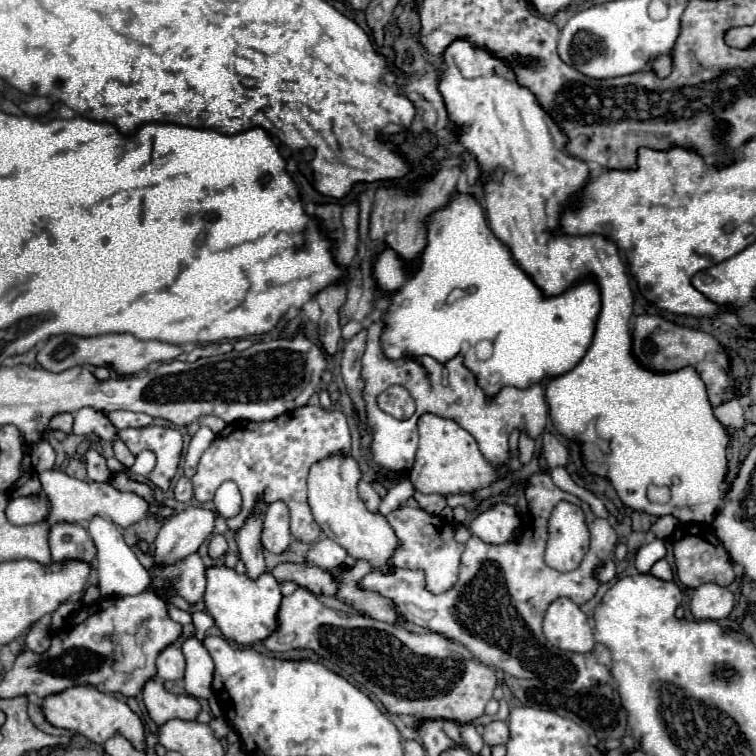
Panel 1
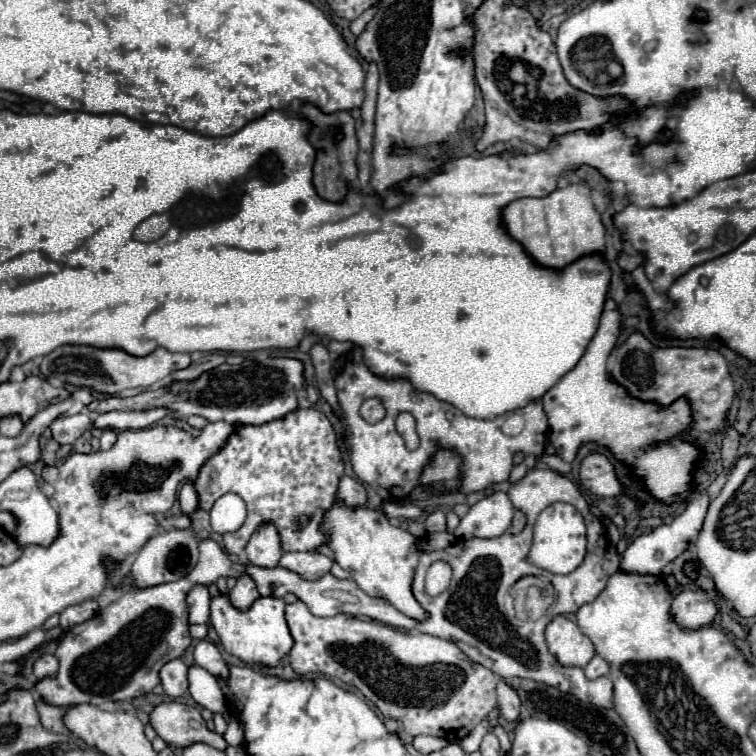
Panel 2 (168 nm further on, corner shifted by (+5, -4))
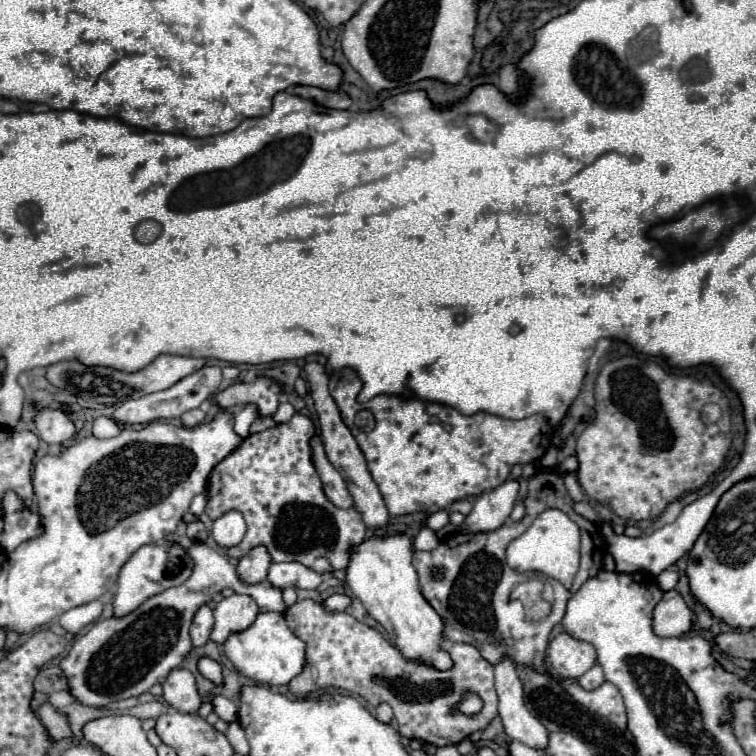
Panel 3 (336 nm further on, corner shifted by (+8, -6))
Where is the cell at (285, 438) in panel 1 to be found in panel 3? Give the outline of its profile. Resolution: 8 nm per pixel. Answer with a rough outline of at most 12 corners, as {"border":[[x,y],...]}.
{"border":[[313,422],[247,436],[215,466],[205,510],[237,510],[243,558],[345,570],[367,528],[325,498]]}

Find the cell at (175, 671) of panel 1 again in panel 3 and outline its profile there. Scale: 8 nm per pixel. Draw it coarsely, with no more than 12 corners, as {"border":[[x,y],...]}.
{"border":[[177,668],[163,682],[163,698],[181,714],[203,702],[195,676]]}

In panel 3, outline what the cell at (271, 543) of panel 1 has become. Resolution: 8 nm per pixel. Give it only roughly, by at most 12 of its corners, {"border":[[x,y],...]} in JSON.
{"border":[[263,546],[253,548],[237,564],[245,584],[267,578],[271,556]]}

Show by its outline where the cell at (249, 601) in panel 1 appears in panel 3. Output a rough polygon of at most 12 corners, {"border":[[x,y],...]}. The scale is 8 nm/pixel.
{"border":[[259,614],[223,648],[261,686],[289,684],[305,642],[283,614]]}

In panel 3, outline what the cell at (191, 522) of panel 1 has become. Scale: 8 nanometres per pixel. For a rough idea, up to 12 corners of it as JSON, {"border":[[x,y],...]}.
{"border":[[173,542],[139,548],[121,568],[113,616],[193,572]]}

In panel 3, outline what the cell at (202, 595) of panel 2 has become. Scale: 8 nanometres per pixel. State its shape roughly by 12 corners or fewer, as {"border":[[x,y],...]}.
{"border":[[201,606],[191,624],[193,646],[207,644],[213,624],[213,610]]}

